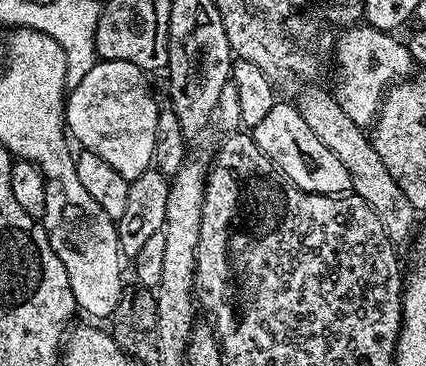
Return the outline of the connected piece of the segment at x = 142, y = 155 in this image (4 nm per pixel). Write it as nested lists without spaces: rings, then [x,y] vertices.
[[[100,59],[93,69],[86,71],[82,83],[78,83],[66,99],[66,129],[80,140],[79,148],[110,163],[110,167],[129,182],[149,172],[153,164],[160,106],[157,99],[152,98],[144,77],[147,77],[145,70],[134,63]]]

